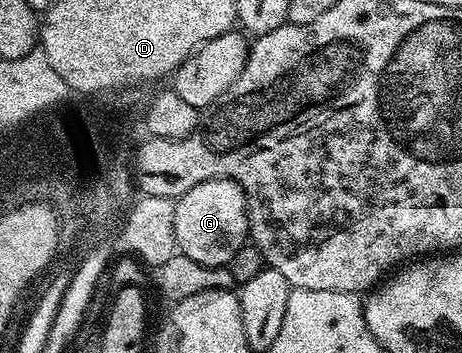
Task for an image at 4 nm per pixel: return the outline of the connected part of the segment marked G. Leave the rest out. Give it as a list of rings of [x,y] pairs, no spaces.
[[[209,180],[200,182],[200,186],[192,186],[192,190],[177,197],[174,205],[174,233],[178,243],[177,251],[183,256],[192,258],[192,262],[200,262],[209,268],[220,268],[229,265],[230,260],[248,242],[250,223],[246,213],[246,191],[234,180]]]

